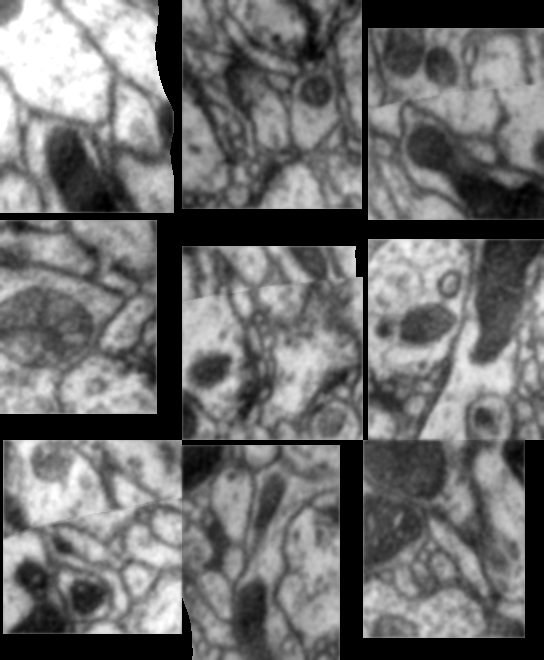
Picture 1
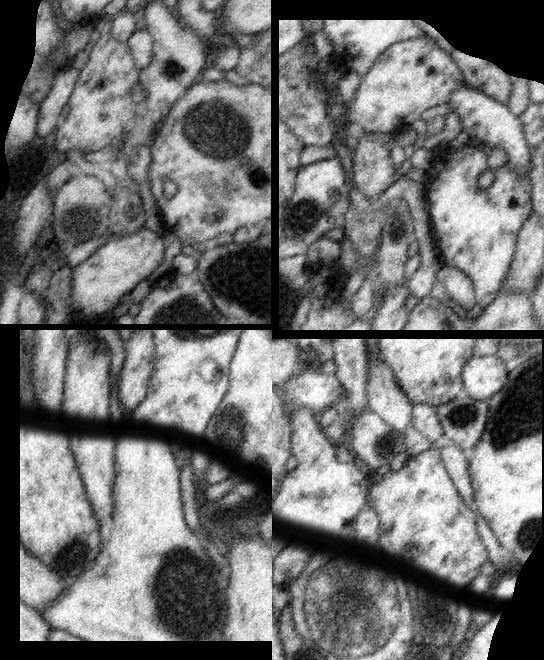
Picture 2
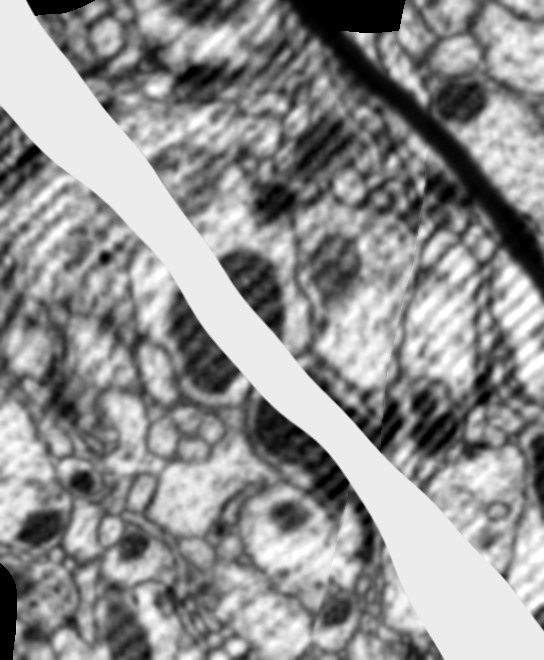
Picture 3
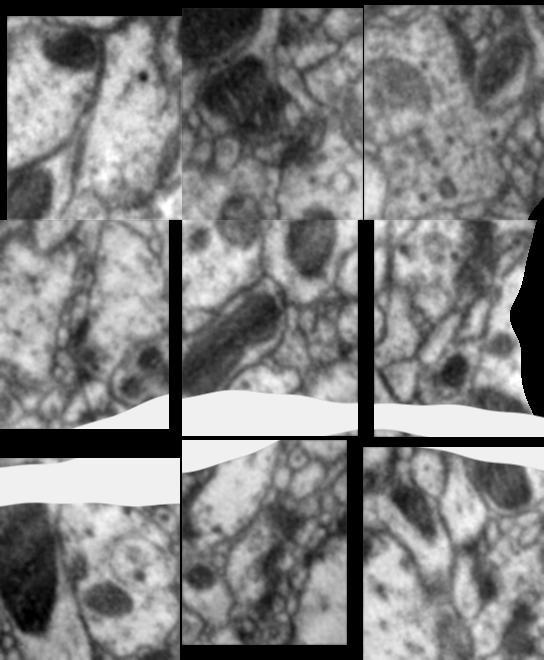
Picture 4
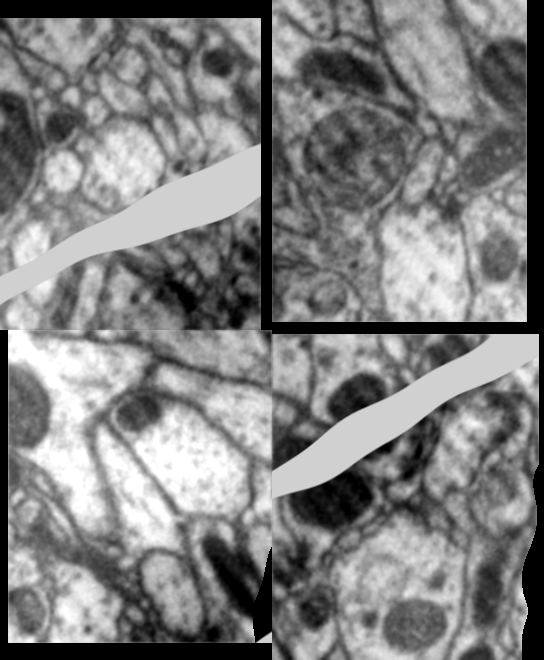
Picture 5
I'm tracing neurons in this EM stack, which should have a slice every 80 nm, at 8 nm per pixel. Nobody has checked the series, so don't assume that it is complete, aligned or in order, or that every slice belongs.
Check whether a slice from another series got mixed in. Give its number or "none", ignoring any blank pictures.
none

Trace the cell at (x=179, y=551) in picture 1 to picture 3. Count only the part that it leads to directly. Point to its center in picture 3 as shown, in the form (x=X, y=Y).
(x=131, y=458)

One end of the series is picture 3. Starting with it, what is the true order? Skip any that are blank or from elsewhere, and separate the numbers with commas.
3, 4, 1, 5, 2

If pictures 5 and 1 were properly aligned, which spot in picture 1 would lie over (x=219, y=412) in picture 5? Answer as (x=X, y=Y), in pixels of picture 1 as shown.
(x=69, y=7)

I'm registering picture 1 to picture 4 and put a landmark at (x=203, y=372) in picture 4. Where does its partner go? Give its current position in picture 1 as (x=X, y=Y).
(x=487, y=203)

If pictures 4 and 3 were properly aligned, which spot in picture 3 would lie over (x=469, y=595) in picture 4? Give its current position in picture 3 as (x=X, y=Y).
(x=86, y=619)

